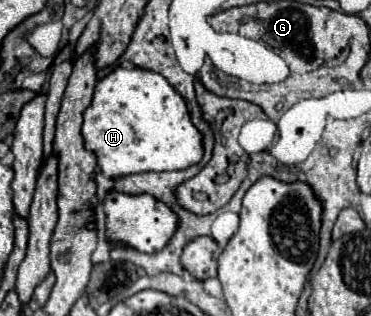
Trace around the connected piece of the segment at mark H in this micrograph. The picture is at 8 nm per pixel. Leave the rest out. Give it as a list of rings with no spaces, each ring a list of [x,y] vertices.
[[[117,67],[97,83],[93,103],[87,107],[83,117],[85,145],[99,157],[99,169],[107,177],[117,179],[145,171],[181,171],[203,159],[203,135],[193,125],[185,99],[167,83],[163,75],[155,71]]]

